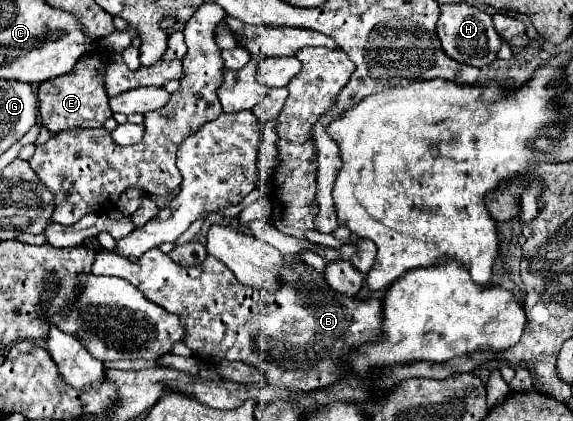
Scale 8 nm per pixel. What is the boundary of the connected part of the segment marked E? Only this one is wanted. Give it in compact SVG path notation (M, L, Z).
M95 52L82 55L80 61L74 65L74 71L50 79L38 87L38 113L42 117L42 125L50 133L68 131L74 127L92 129L102 127L102 123L112 115L108 107L108 95L104 91L104 69L110 57L97 57Z

